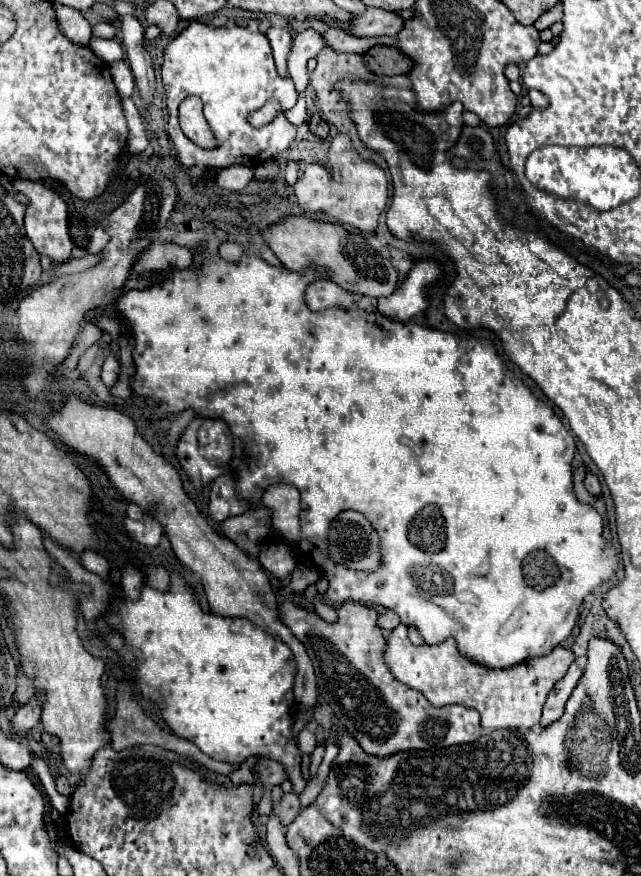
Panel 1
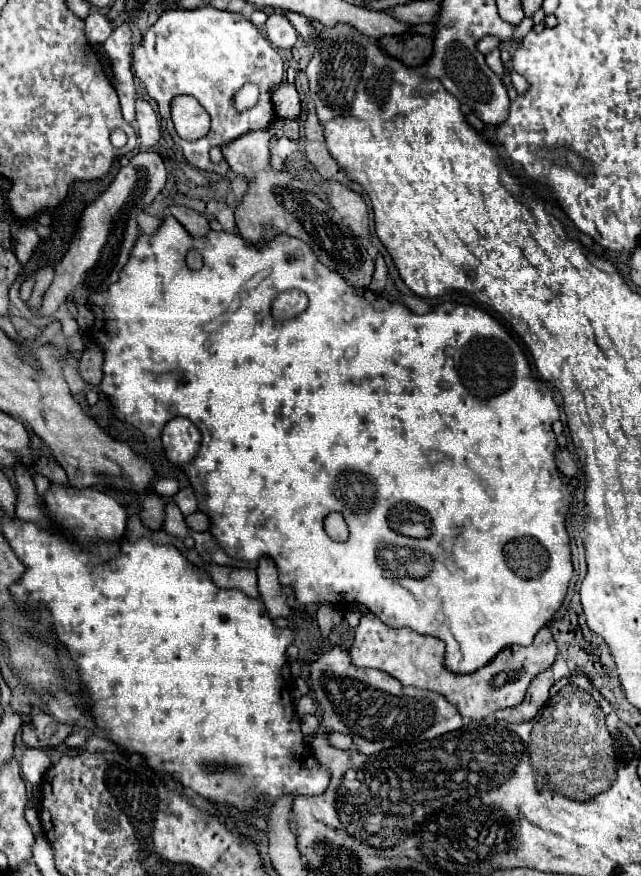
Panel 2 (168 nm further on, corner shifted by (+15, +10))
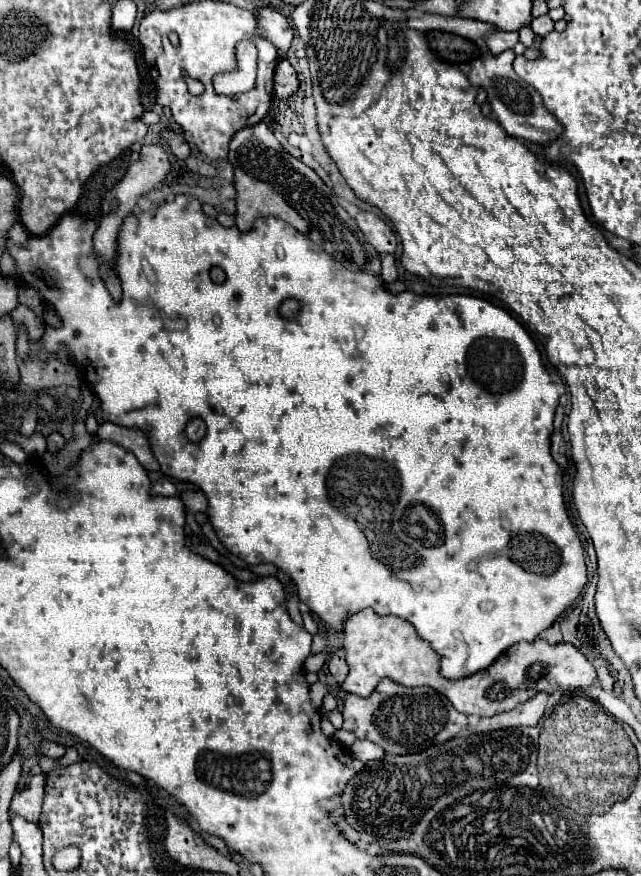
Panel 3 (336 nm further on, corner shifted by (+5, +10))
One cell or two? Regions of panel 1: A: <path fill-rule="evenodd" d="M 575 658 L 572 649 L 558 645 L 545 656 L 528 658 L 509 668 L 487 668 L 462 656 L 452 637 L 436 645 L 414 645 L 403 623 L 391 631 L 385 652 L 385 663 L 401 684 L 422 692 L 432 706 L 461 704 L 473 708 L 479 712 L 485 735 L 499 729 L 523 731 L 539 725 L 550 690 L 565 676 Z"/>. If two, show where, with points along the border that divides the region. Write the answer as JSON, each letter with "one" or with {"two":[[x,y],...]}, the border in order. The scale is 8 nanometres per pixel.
{"A":"one"}

